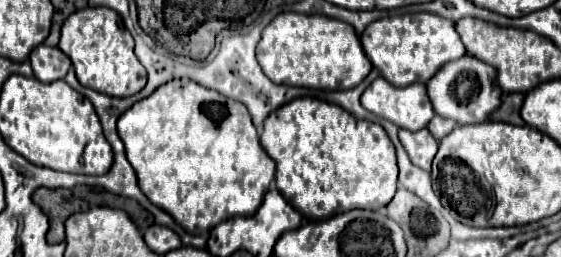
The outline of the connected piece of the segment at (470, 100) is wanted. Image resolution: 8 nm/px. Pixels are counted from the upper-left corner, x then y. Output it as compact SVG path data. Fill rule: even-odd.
M463 55L459 61L451 61L427 81L427 93L431 97L437 115L465 123L485 123L493 111L501 107L503 89L497 83L497 71L473 55Z

